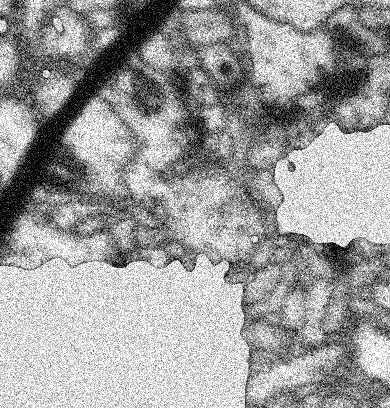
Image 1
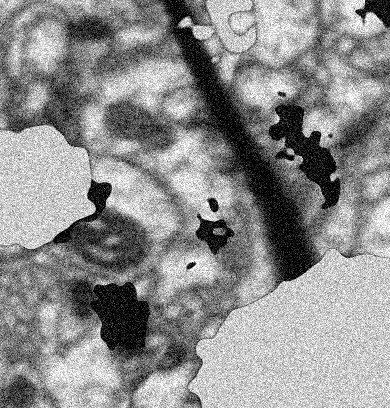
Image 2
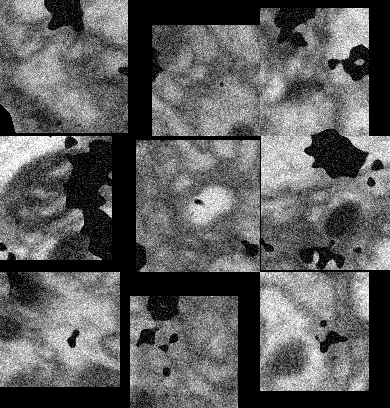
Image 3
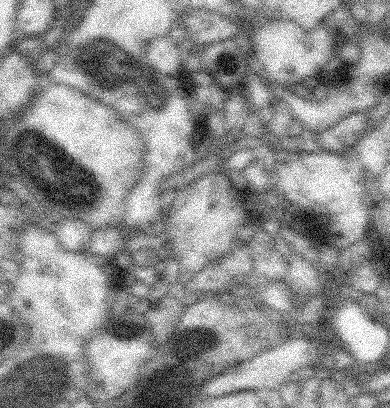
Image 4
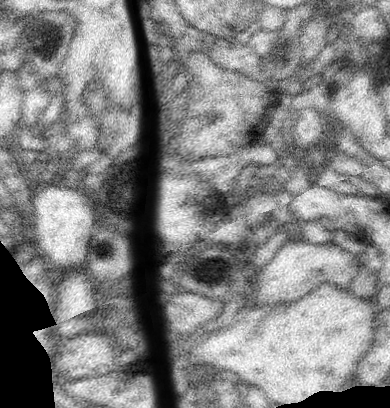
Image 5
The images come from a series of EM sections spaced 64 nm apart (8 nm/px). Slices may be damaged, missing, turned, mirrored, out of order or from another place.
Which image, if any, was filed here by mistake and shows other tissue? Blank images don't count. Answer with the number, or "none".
none

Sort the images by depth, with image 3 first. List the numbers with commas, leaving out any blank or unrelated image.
3, 2, 5, 4, 1

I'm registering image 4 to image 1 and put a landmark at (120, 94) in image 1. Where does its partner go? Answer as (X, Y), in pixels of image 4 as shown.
(128, 101)

